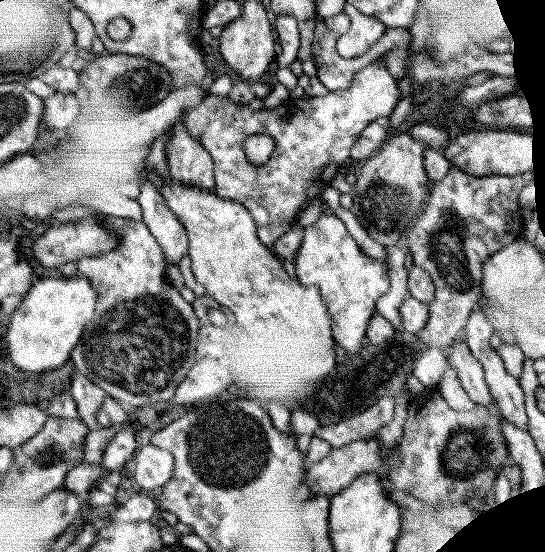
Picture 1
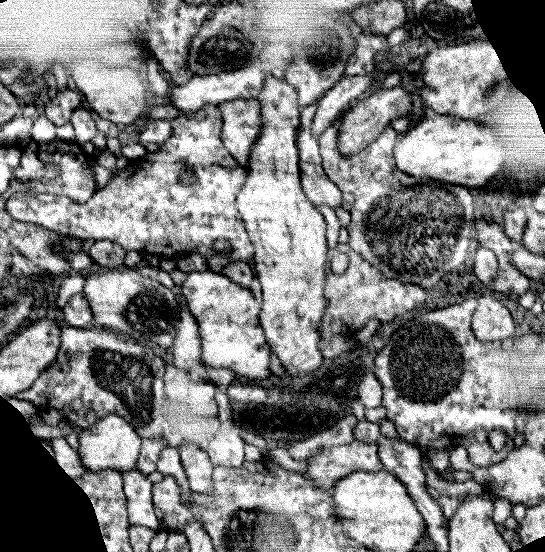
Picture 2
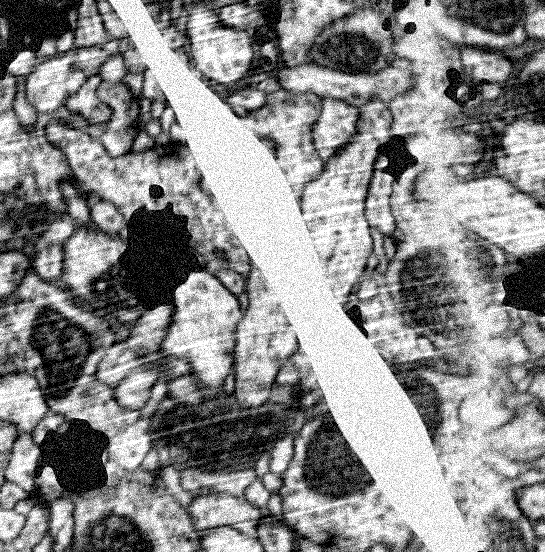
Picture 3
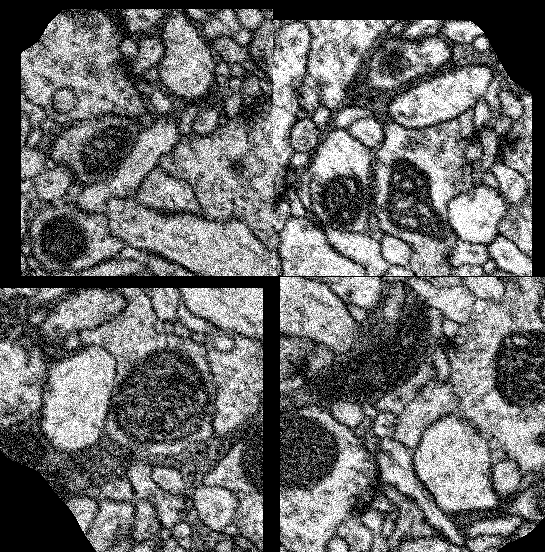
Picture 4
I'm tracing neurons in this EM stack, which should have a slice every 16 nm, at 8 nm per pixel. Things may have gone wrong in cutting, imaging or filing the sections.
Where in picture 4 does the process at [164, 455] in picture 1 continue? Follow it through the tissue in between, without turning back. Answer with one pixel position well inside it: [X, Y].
[216, 507]

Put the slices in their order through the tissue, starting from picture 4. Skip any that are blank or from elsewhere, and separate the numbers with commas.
4, 2, 3, 1

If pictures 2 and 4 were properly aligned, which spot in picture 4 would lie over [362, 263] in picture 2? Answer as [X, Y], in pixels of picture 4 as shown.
[214, 364]

